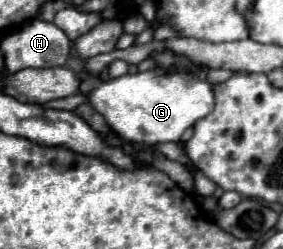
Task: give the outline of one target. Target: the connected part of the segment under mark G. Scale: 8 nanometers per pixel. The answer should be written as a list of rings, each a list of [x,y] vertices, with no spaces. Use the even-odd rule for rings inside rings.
[[[86,70],[76,74],[80,80],[80,92],[88,96],[88,102],[98,110],[108,126],[128,142],[156,146],[164,142],[180,142],[180,136],[194,122],[214,110],[212,86],[194,74],[146,70],[140,74],[124,74],[118,78],[102,80]]]

